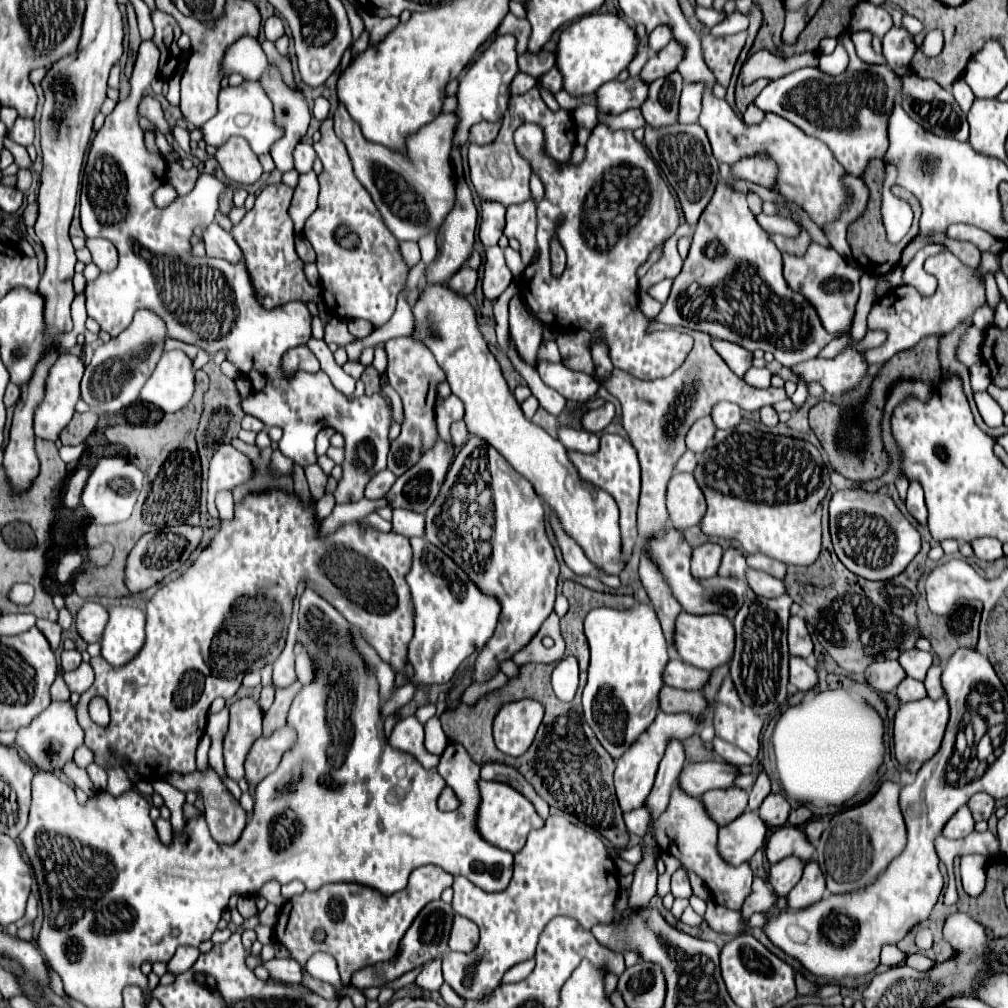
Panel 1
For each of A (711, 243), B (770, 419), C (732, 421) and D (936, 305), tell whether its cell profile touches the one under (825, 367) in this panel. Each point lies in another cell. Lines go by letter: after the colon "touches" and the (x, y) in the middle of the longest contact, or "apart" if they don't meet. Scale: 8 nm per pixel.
A: touches (803, 361)
B: apart
C: apart
D: touches (865, 359)

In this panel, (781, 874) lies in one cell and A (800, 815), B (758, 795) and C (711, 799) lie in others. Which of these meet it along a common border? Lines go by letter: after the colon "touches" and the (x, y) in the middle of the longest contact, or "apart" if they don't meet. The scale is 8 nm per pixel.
A: apart
B: apart
C: apart

